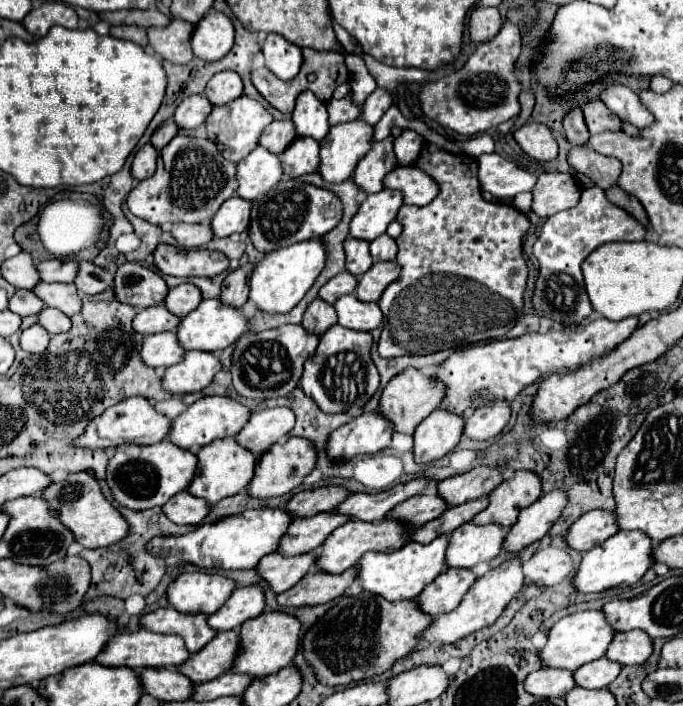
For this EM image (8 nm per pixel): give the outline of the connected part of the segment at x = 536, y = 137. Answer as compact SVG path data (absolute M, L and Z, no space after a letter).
M530 122L524 124L522 128L518 128L514 132L514 140L520 144L520 148L536 158L536 160L554 160L558 154L558 144L550 132L548 126L538 124L538 122Z

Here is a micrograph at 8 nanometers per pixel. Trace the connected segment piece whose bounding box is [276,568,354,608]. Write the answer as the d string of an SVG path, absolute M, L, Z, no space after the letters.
M312 568L296 586L278 594L276 600L280 606L296 606L296 608L328 604L330 600L342 596L342 592L352 582L354 582L354 568L342 574L324 574Z

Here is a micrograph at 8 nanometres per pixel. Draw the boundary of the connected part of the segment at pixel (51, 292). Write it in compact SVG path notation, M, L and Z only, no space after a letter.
M38 282L32 290L46 306L58 308L66 316L74 316L80 312L82 302L78 296L78 290L74 284L48 284L48 282Z

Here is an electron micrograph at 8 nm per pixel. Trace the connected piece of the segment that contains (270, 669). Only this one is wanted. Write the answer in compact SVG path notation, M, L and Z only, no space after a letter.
M266 612L254 620L248 620L240 628L240 648L230 672L250 674L252 678L264 678L276 674L280 668L292 662L298 650L298 636L300 636L300 622L288 614Z

